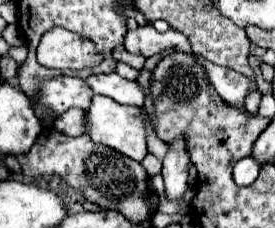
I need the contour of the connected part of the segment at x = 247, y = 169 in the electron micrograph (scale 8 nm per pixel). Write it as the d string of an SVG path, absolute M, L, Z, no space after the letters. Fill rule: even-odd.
M251 156L239 160L233 168L233 178L239 186L247 186L249 182L255 182L257 176L259 176L259 164L255 164L255 160L251 160Z

